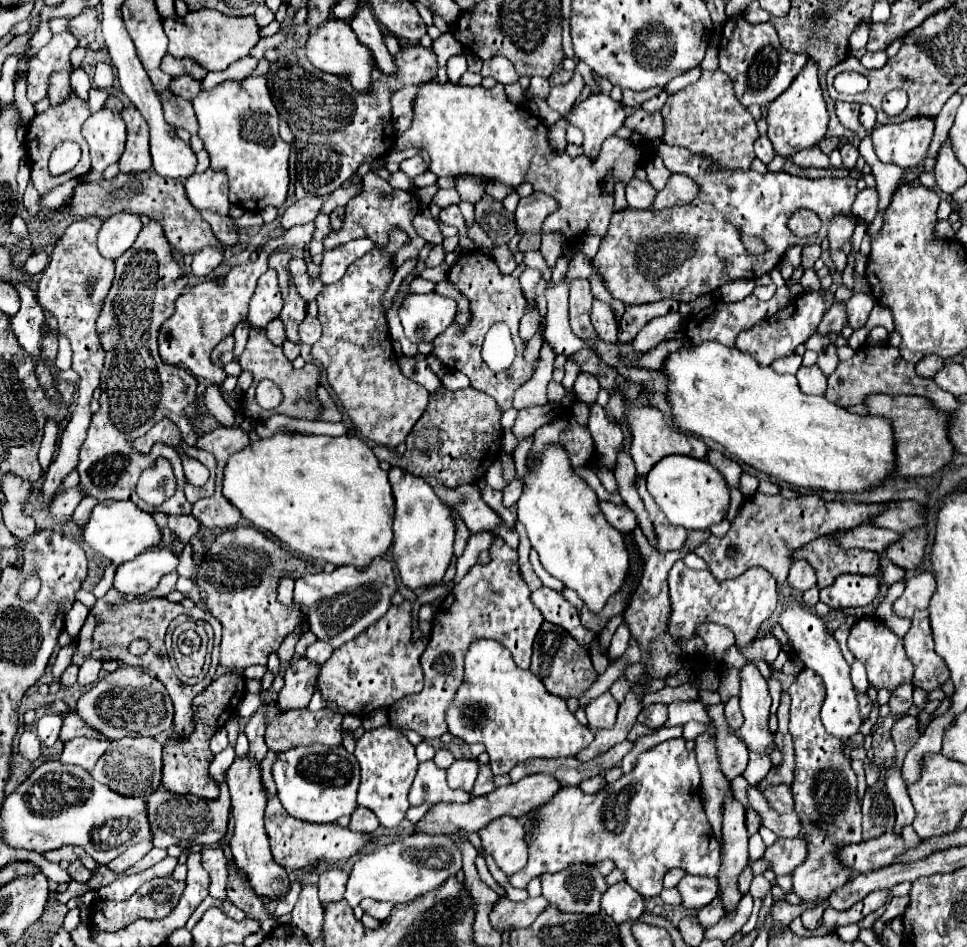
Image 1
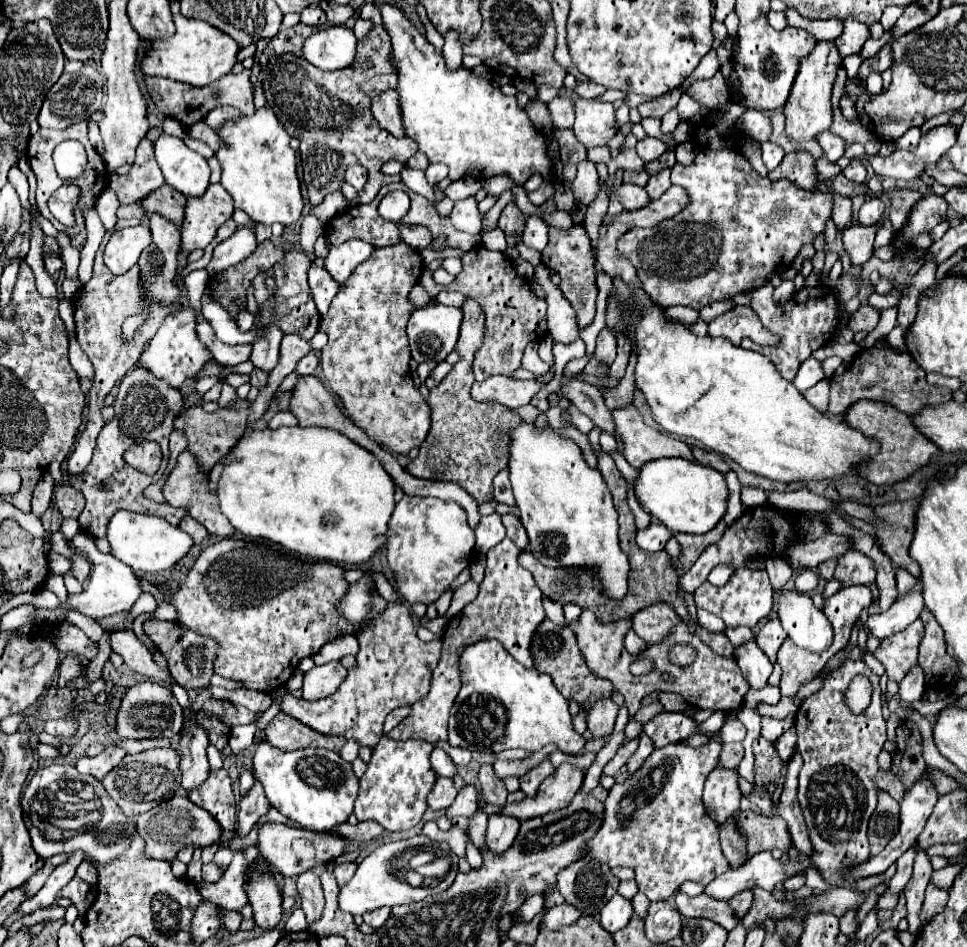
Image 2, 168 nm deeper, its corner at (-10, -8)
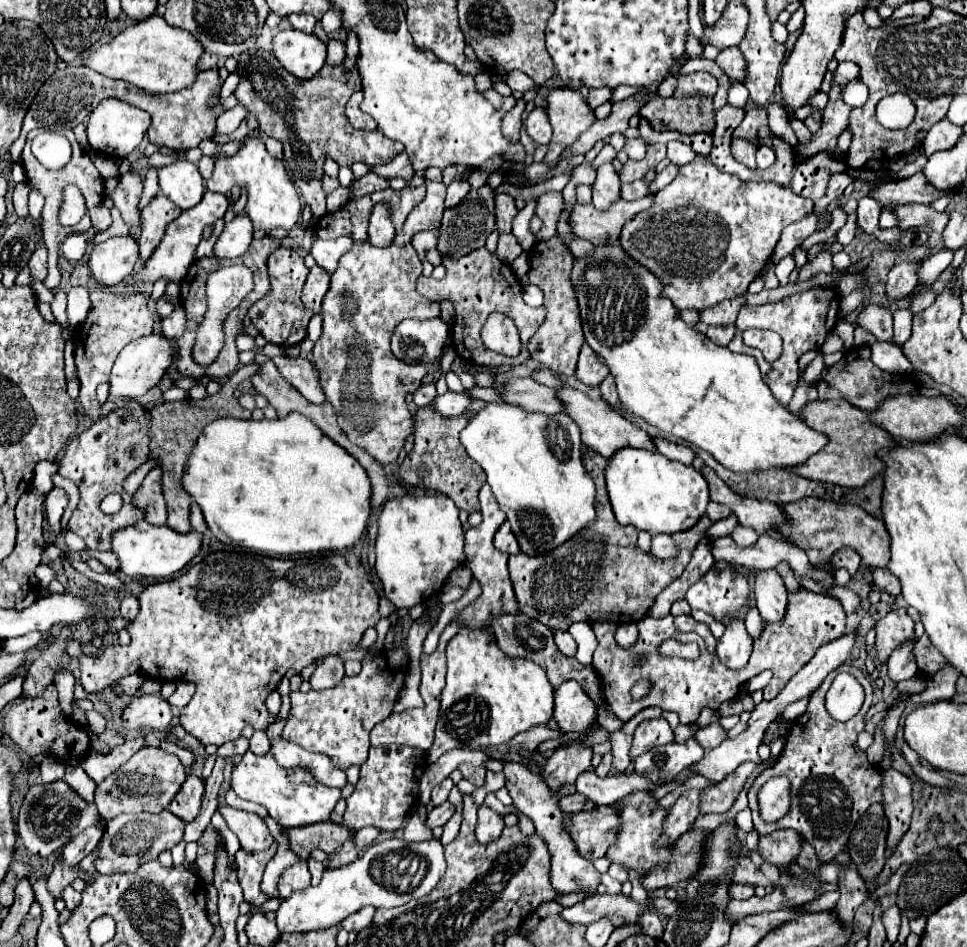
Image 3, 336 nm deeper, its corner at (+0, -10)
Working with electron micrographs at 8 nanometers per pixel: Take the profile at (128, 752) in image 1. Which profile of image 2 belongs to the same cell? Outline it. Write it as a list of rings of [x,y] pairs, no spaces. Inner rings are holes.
[[[152,748],[138,754],[128,754],[122,762],[102,780],[110,798],[130,818],[148,812],[164,800],[170,800],[180,790],[180,756],[174,748]]]

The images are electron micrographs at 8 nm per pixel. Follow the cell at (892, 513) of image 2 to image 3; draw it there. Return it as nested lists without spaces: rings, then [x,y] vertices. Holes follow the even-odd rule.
[[[804,498],[782,506],[784,524],[776,526],[776,532],[782,534],[788,542],[796,544],[806,552],[814,566],[824,566],[832,554],[840,548],[854,548],[860,552],[862,562],[872,568],[884,568],[888,564],[888,532],[884,530],[884,522],[864,514],[858,506],[838,504],[820,498]]]

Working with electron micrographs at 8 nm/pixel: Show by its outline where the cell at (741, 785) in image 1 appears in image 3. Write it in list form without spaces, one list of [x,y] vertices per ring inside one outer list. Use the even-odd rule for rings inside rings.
[[[745,808],[737,813],[735,817],[737,836],[740,838],[742,845],[746,845],[746,836],[751,830],[754,829],[754,825],[751,818],[751,811],[749,808]]]

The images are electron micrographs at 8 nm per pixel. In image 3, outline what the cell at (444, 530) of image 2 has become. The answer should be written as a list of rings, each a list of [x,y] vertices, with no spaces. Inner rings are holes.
[[[402,494],[390,498],[378,516],[376,570],[384,584],[384,594],[396,608],[410,608],[434,596],[444,586],[452,570],[462,566],[464,530],[456,504],[444,494]]]

